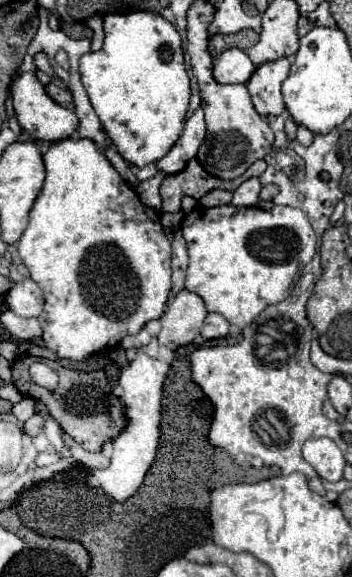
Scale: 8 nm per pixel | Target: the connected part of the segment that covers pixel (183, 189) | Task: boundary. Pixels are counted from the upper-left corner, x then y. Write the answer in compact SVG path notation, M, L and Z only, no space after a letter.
M191 159L187 163L187 167L177 173L177 175L167 175L161 183L161 199L163 199L163 211L181 211L181 199L185 195L193 197L193 199L201 199L205 193L209 193L211 189L237 189L243 181L251 179L251 177L259 177L265 171L265 161L255 161L241 177L231 179L231 181L221 181L215 179L213 175L209 175L197 159Z

